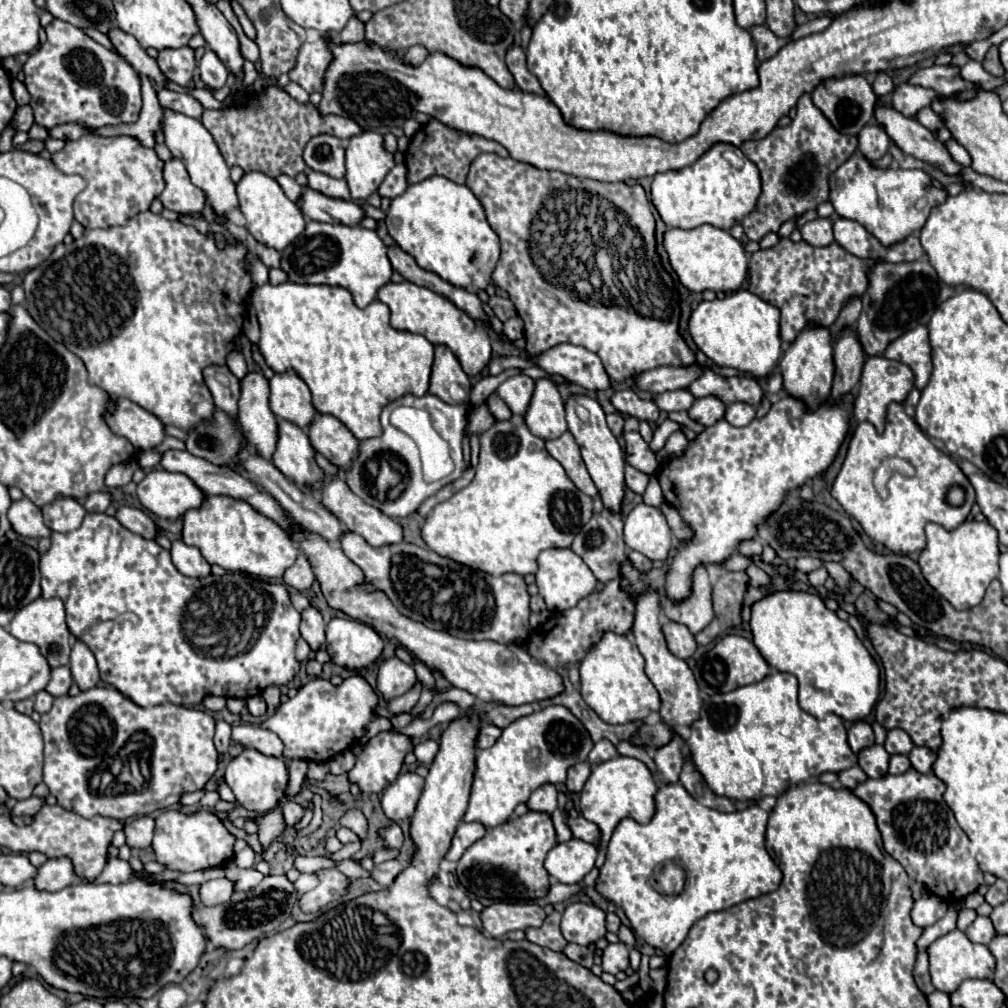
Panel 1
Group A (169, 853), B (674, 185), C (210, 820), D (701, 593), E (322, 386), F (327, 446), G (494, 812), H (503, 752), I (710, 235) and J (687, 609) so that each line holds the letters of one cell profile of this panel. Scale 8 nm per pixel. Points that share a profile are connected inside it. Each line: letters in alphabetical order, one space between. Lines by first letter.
A C
B
D J
E
F
G H
I

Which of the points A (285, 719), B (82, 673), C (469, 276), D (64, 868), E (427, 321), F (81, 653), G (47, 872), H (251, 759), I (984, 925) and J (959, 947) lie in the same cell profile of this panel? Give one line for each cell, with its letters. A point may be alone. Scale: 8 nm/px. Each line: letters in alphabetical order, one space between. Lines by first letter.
A
B F
C
D G
E
H
I
J

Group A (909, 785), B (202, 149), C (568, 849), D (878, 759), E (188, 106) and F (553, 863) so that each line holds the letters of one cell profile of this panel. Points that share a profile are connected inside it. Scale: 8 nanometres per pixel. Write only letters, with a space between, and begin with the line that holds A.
A
B
C F
D
E

